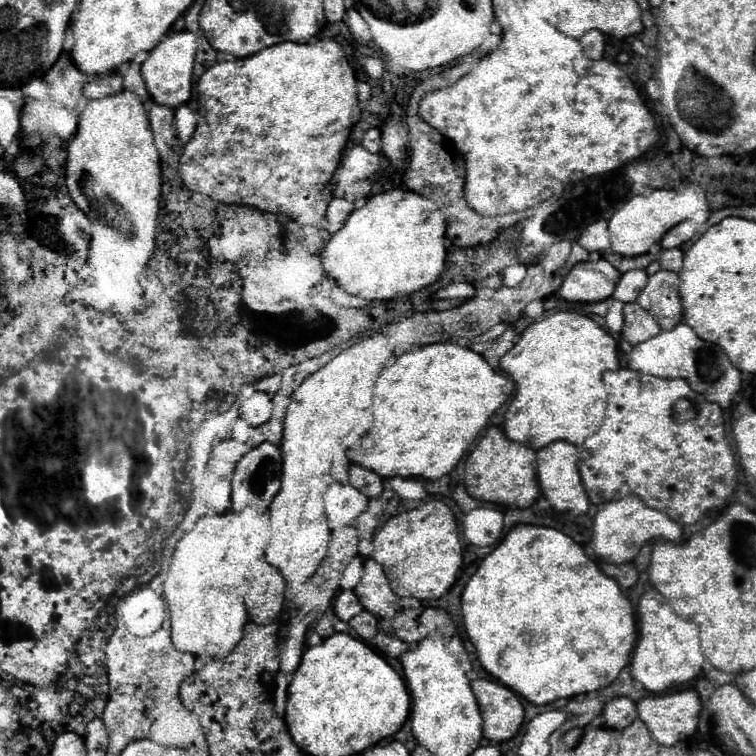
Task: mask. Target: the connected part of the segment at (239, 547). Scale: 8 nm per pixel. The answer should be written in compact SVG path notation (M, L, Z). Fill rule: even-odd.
M249 505L241 511L227 509L223 513L203 515L193 529L177 541L163 585L171 611L171 637L179 651L223 657L235 647L249 622L244 603L247 585L243 569L261 559L269 543L269 513Z

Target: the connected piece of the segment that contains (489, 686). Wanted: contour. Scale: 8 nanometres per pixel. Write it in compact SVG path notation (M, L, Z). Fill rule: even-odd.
M475 679L473 691L483 715L483 735L491 741L507 741L523 721L523 705L515 691L495 679Z

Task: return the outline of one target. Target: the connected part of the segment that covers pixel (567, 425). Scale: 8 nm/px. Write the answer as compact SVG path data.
M557 311L531 323L501 359L499 367L517 383L515 399L503 423L505 435L531 449L539 449L557 439L581 445L601 429L607 409L607 387L601 375L617 369L619 363L615 339L593 319Z

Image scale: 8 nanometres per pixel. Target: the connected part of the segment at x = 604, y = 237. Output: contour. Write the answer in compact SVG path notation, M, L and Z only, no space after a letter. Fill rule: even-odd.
M593 221L591 225L587 225L587 229L583 231L583 235L579 237L579 243L589 249L589 251L605 251L609 249L609 231L607 231L607 223L605 221Z

